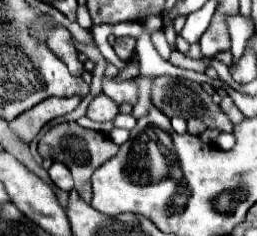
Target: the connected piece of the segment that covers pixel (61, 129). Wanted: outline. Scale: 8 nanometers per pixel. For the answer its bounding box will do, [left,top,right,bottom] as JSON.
[39,122,119,202]

